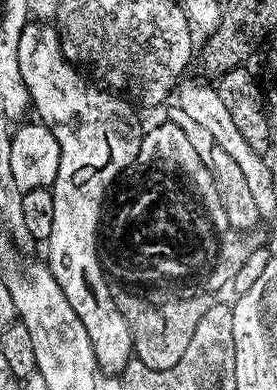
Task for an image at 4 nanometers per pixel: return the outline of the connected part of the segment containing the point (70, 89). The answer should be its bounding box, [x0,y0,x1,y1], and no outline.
[19,20,143,374]

